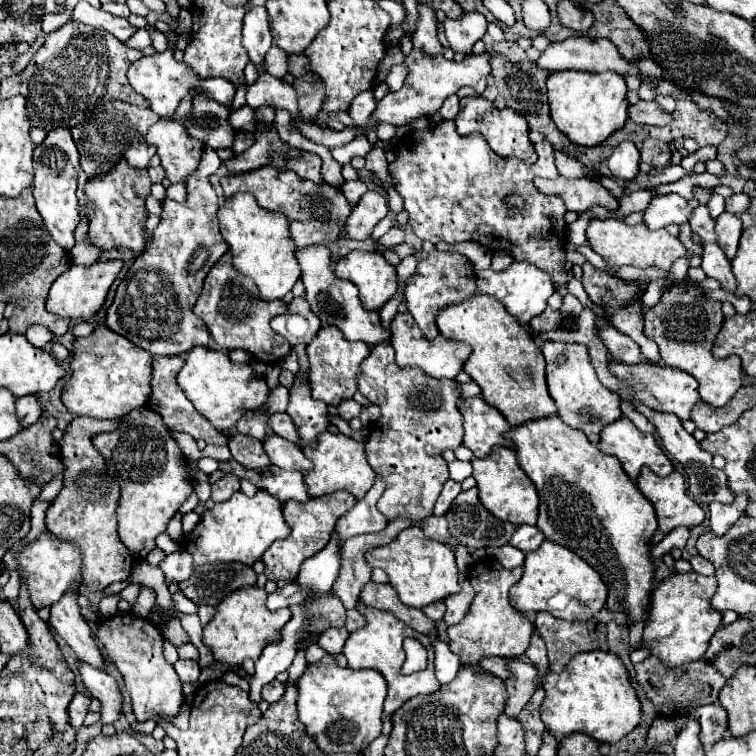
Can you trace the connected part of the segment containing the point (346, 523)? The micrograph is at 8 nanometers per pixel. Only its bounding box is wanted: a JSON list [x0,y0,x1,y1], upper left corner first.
[335,476,387,540]

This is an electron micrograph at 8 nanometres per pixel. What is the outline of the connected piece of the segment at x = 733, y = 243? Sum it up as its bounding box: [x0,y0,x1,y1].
[715,212,741,260]

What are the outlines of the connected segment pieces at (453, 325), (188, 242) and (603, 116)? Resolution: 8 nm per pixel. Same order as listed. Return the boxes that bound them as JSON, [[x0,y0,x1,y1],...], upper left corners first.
[[437,294,557,426],[107,148,227,358],[547,72,627,146]]

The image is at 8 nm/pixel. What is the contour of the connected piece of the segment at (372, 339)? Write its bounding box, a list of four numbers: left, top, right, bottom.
[295,246,389,346]

